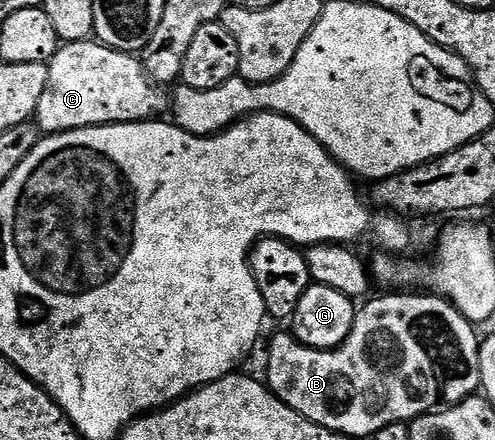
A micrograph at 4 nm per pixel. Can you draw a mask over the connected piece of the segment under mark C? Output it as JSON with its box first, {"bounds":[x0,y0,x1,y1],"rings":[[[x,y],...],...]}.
{"bounds":[35,40,171,135],"rings":[[[96,40],[84,42],[66,42],[57,51],[57,55],[47,63],[49,75],[47,88],[39,96],[35,121],[42,135],[62,134],[68,130],[82,130],[88,126],[108,126],[118,122],[143,122],[156,119],[170,109],[171,98],[164,94],[160,85],[154,84],[145,72],[140,57],[124,54],[122,50],[112,50]]]}

